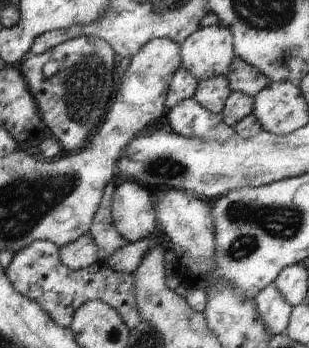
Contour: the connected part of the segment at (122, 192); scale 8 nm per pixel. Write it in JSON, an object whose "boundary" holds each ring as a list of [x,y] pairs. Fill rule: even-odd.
{"boundary":[[[125,181],[116,185],[111,214],[118,233],[130,243],[139,242],[159,231],[157,213],[148,187]]]}

